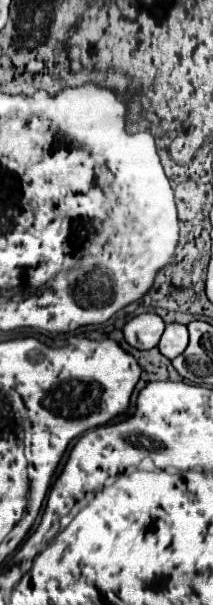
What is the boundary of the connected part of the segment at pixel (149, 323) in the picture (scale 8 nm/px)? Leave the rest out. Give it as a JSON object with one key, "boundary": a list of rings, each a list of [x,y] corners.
{"boundary":[[[156,313],[134,317],[124,327],[124,339],[136,349],[152,349],[158,345],[164,331],[164,321]]]}

